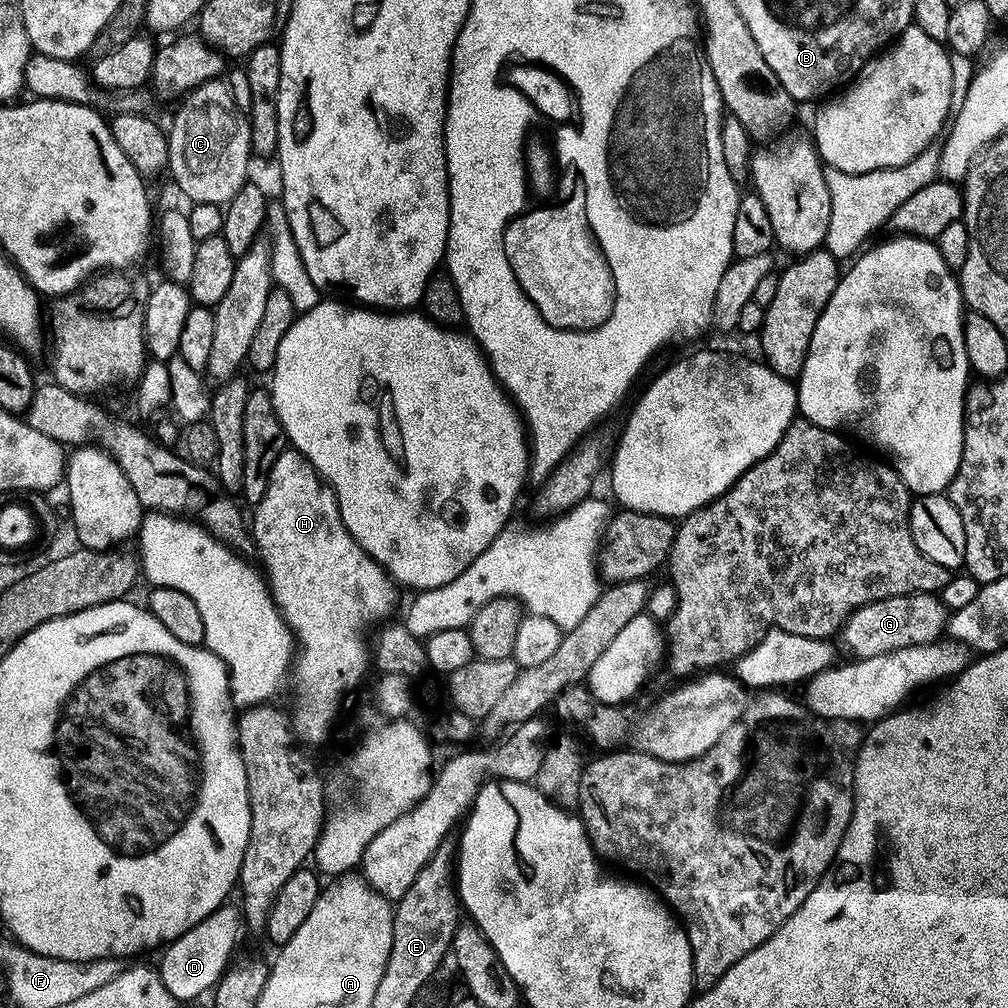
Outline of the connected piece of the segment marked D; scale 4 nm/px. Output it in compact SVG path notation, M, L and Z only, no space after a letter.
M217 905L202 922L196 923L161 951L163 954L158 971L164 986L178 1002L192 1000L215 987L233 959L232 952L241 924L242 918L237 907Z

